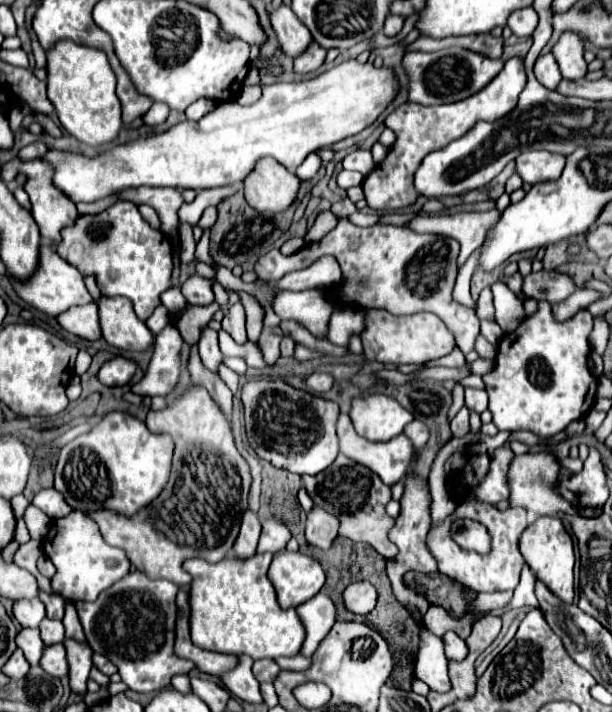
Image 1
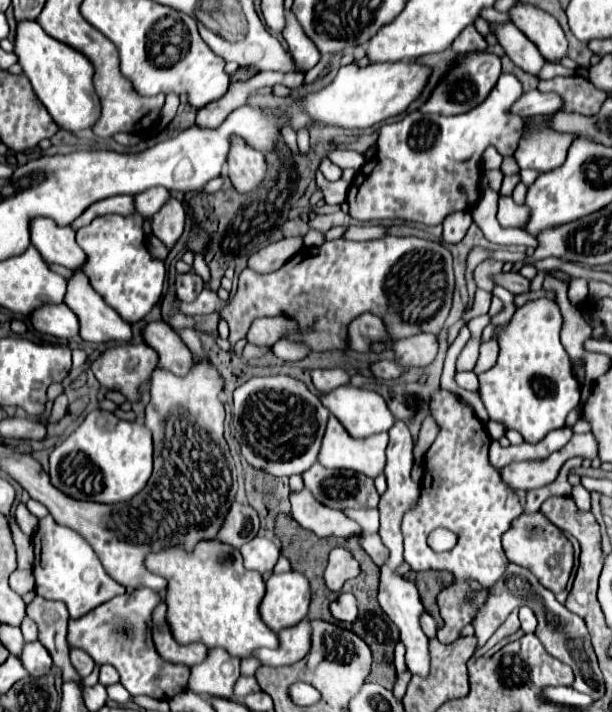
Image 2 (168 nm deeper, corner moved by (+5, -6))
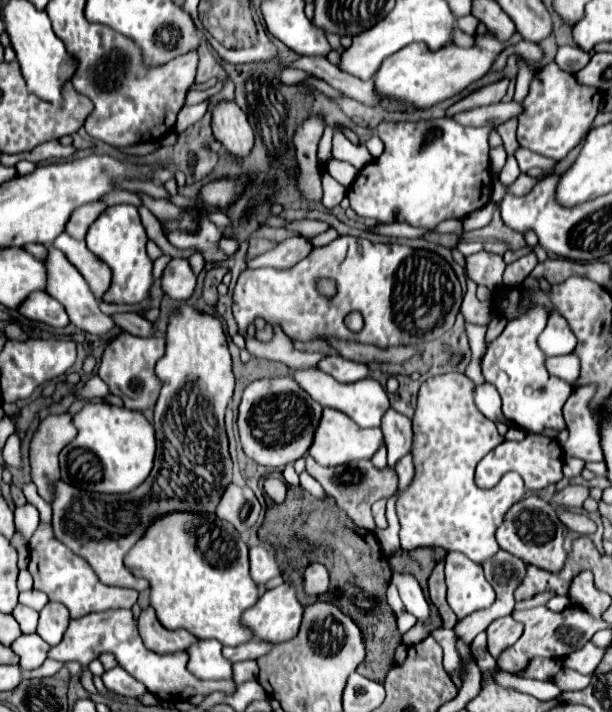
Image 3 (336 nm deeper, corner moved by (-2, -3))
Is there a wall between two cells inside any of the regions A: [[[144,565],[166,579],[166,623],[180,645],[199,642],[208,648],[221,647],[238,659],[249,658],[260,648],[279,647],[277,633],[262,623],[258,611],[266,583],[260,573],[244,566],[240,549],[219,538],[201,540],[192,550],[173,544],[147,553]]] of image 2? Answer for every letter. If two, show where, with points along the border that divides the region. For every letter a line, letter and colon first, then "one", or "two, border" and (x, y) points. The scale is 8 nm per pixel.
A: one

